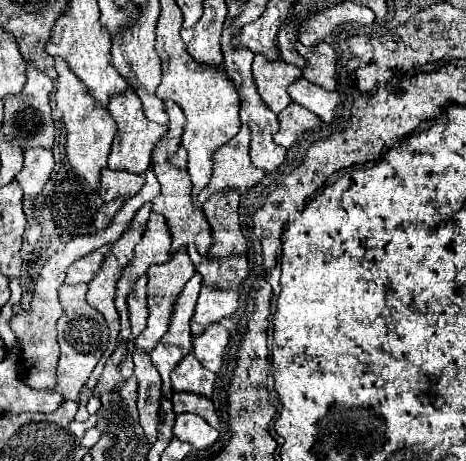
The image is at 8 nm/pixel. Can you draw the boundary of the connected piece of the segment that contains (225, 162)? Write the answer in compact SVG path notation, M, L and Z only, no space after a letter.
M242 126L240 132L228 144L216 150L214 172L208 186L198 194L200 202L206 202L212 194L228 190L238 190L240 194L244 194L248 188L256 186L266 176L264 170L252 166L248 150L250 150L250 128Z

